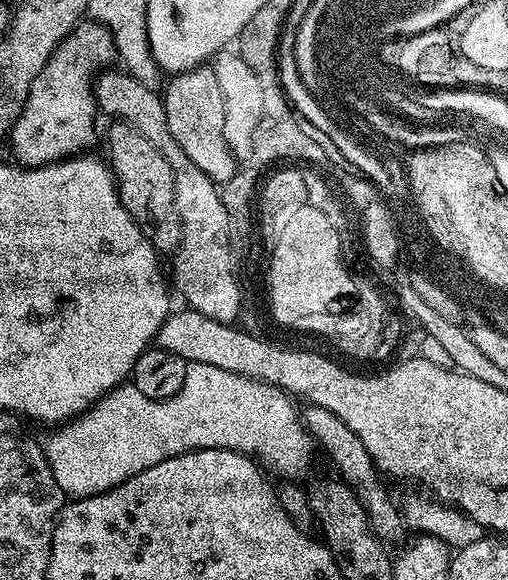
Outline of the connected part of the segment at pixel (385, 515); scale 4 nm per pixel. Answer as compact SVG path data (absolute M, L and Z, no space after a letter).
M305 404L303 423L305 431L315 441L316 447L318 444L319 447L325 448L326 454L333 459L339 470L340 479L344 480L353 489L360 500L360 504L365 507L372 532L384 543L404 543L409 534L404 515L400 507L395 506L390 494L381 482L381 474L374 466L373 459L367 453L367 448L363 446L363 442L359 441L359 436L341 418L336 417L335 414L331 413L331 410L327 410L323 406Z

